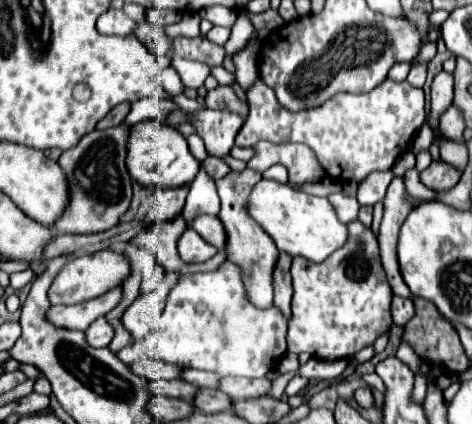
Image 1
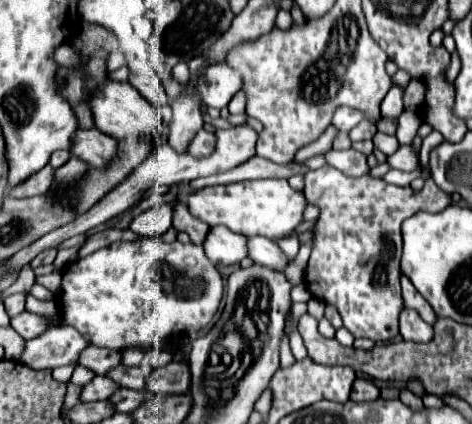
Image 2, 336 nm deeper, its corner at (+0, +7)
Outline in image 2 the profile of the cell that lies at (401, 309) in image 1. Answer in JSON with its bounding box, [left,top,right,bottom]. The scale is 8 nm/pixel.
[399,308,433,342]

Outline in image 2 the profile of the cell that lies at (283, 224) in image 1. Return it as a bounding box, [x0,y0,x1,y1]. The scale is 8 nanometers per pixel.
[187,180,307,240]

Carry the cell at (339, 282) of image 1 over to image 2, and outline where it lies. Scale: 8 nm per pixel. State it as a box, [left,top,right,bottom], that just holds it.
[305,166,451,342]

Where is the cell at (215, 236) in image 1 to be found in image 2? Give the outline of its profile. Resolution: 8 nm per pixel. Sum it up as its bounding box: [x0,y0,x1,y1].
[247,236,287,270]

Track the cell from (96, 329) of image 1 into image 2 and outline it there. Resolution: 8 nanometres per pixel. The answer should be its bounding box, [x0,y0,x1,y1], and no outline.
[21,324,87,370]

